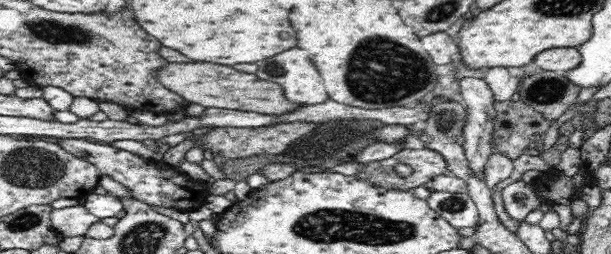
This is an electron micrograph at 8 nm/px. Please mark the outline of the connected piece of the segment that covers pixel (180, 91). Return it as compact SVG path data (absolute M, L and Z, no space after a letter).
M187 62L187 64L165 63L159 70L161 85L181 96L191 104L199 104L205 108L227 108L243 112L280 115L285 111L295 111L297 104L287 102L283 96L285 89L272 81L261 80L256 74L237 72L229 66L221 64L205 64L205 62Z

